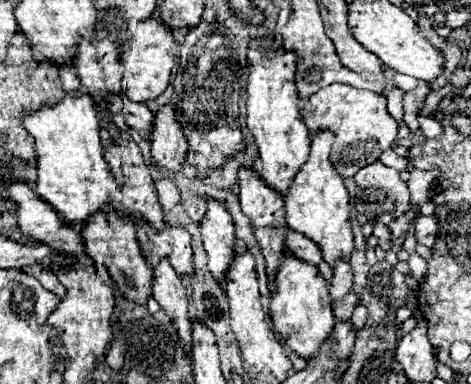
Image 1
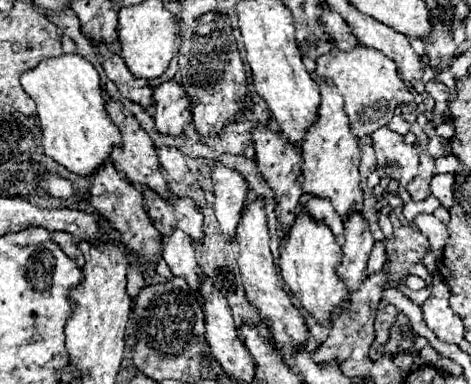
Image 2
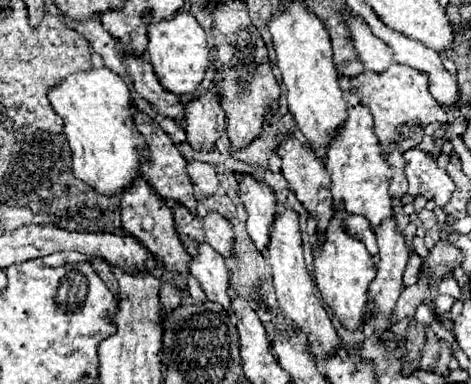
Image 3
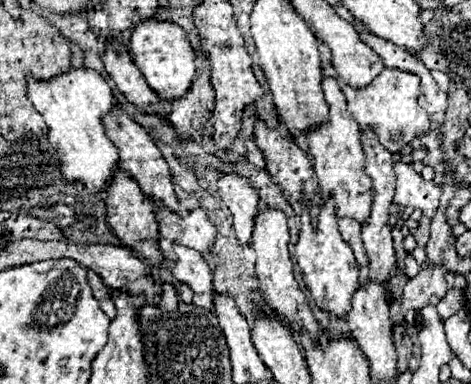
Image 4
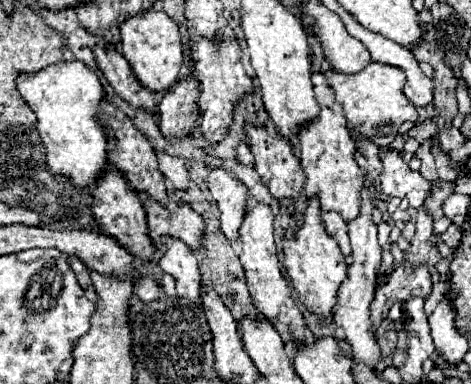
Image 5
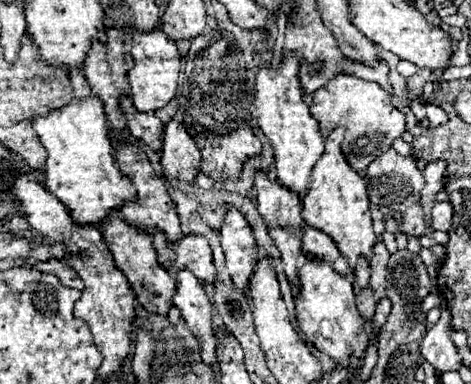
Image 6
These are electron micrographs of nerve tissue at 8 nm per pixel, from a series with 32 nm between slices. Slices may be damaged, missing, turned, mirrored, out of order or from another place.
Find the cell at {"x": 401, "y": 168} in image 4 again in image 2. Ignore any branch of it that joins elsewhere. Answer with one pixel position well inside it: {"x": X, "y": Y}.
{"x": 394, "y": 159}

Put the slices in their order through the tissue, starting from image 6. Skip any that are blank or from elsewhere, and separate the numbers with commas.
6, 1, 2, 3, 5, 4

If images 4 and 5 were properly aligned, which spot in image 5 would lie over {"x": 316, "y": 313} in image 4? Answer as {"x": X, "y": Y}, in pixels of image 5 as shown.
{"x": 301, "y": 304}

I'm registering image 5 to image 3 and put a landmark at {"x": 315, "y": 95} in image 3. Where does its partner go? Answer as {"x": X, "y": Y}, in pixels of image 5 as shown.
{"x": 289, "y": 95}

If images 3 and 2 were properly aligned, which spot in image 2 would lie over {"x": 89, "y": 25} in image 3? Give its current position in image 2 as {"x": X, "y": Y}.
{"x": 58, "y": 7}

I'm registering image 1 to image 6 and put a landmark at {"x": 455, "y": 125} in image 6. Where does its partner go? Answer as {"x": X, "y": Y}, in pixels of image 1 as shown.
{"x": 446, "y": 138}

